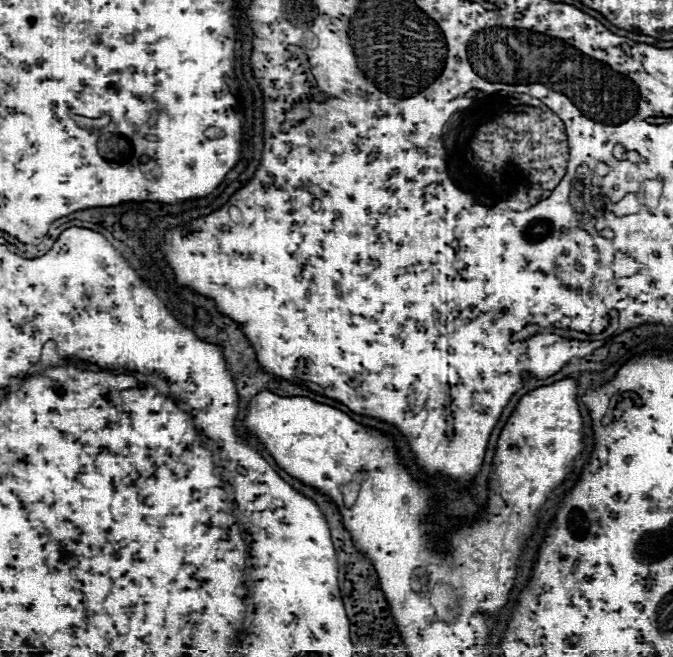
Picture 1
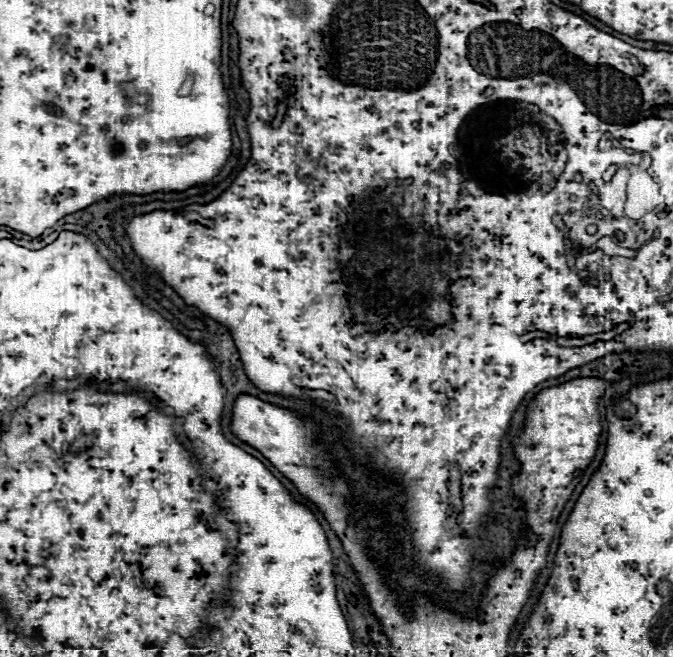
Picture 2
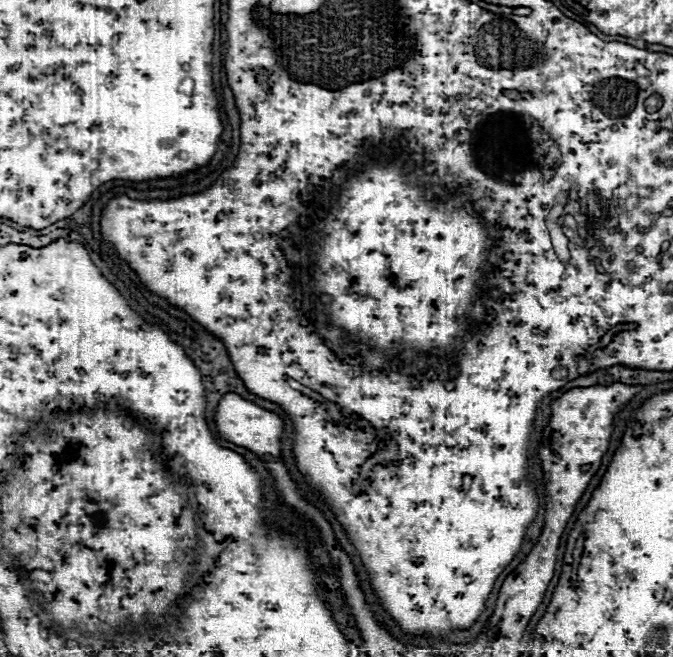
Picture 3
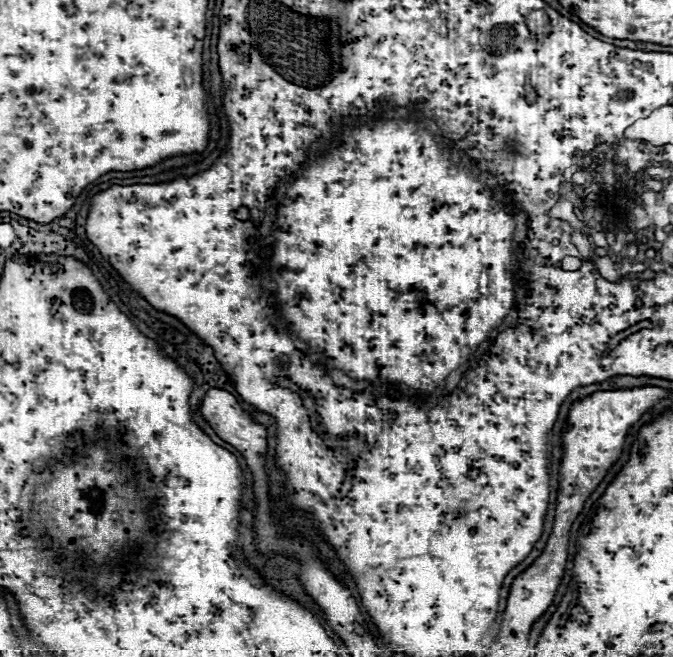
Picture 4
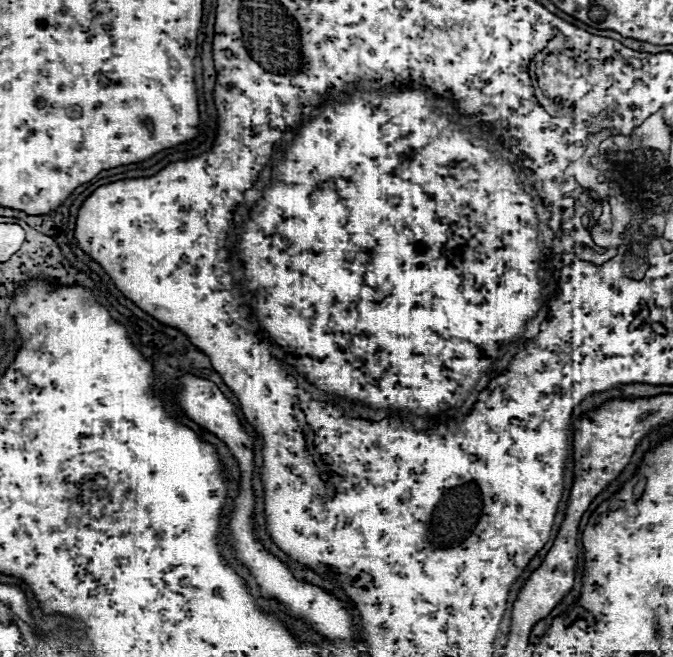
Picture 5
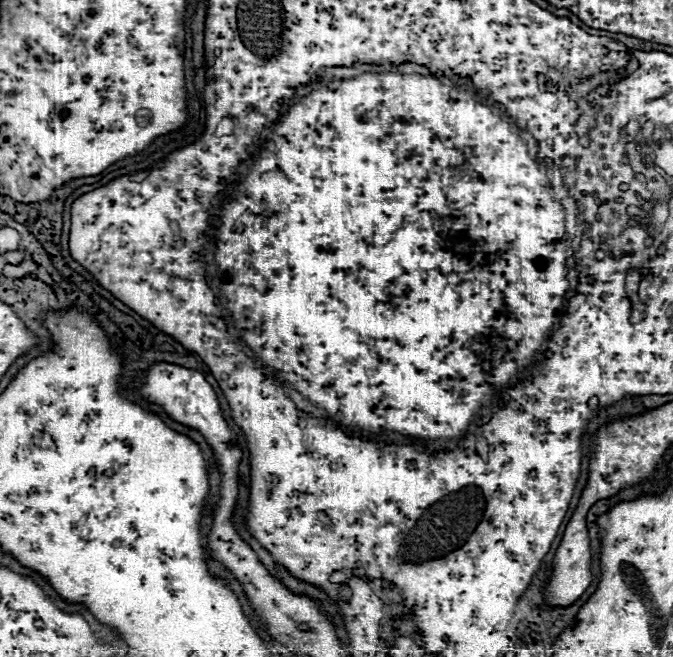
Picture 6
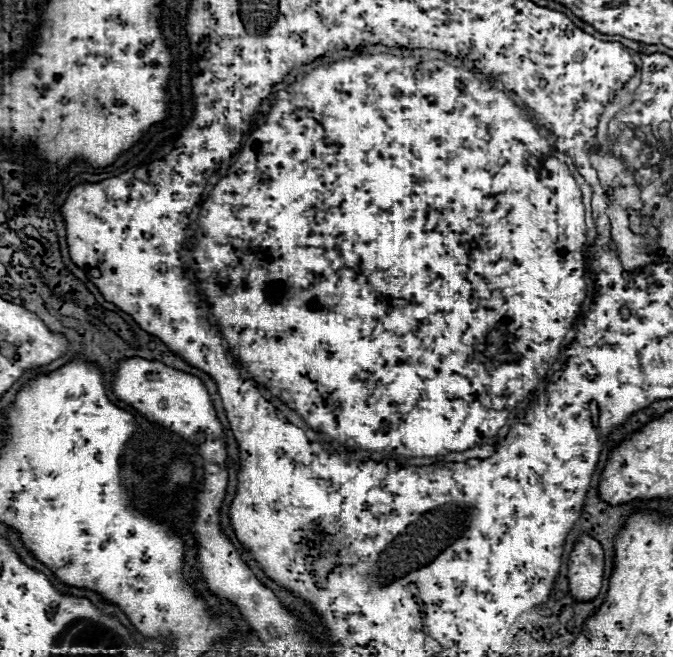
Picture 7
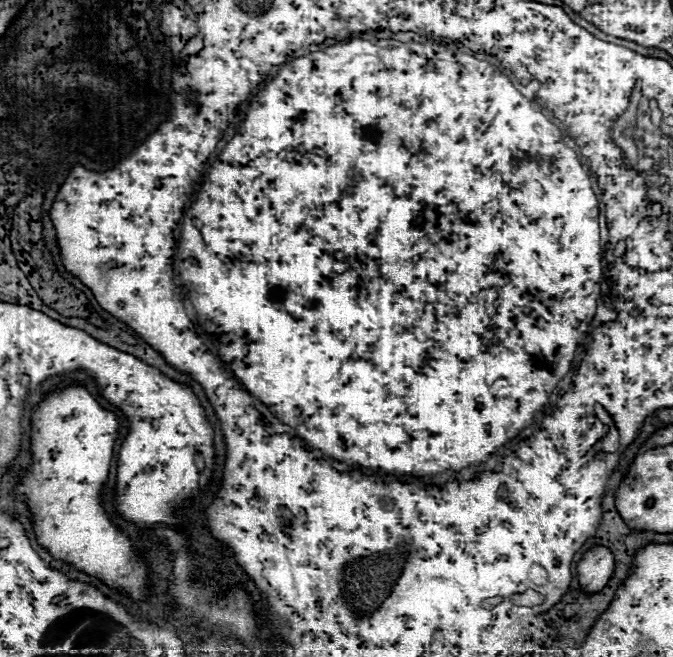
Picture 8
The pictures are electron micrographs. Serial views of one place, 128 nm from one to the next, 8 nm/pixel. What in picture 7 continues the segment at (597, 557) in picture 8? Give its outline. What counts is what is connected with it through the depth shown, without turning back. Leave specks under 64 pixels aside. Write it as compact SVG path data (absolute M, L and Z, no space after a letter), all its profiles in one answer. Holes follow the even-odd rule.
M582 532L568 558L568 588L574 600L586 602L600 592L604 558L602 545Z

